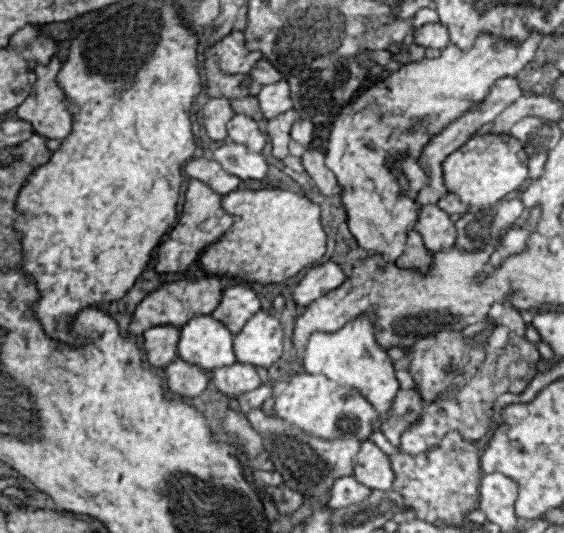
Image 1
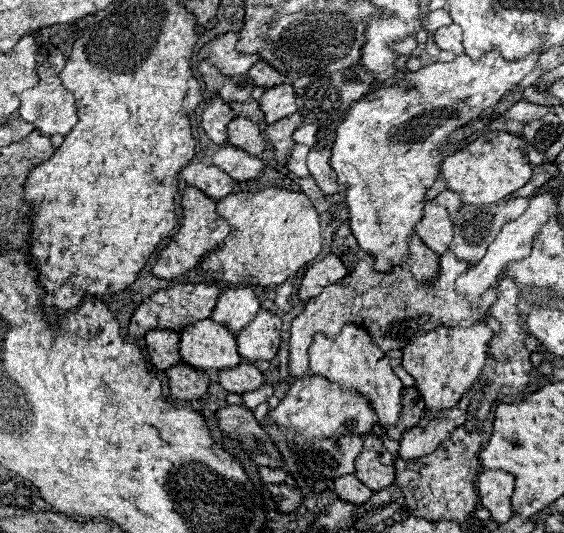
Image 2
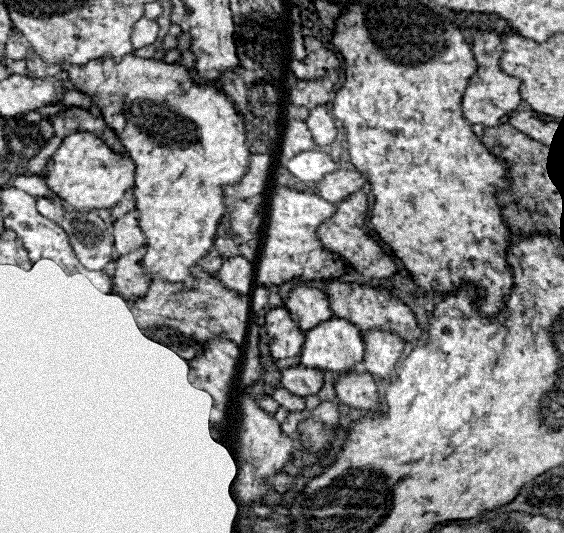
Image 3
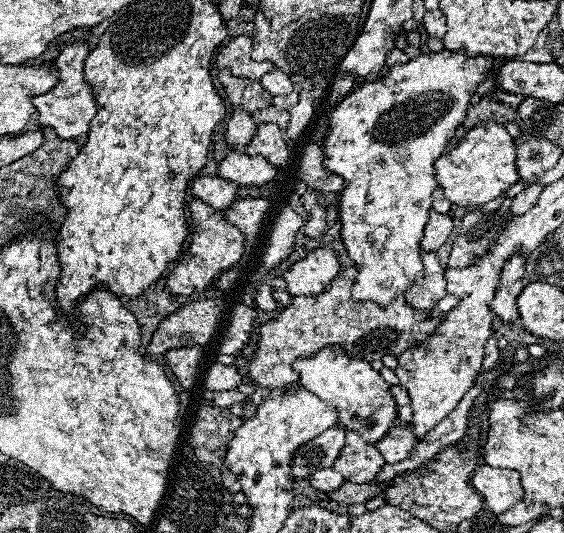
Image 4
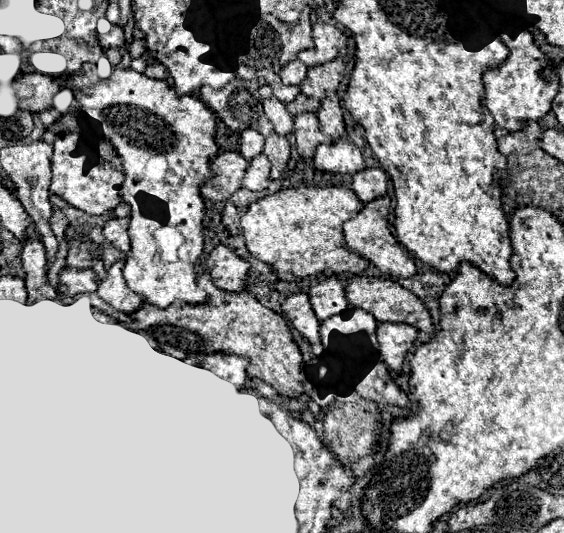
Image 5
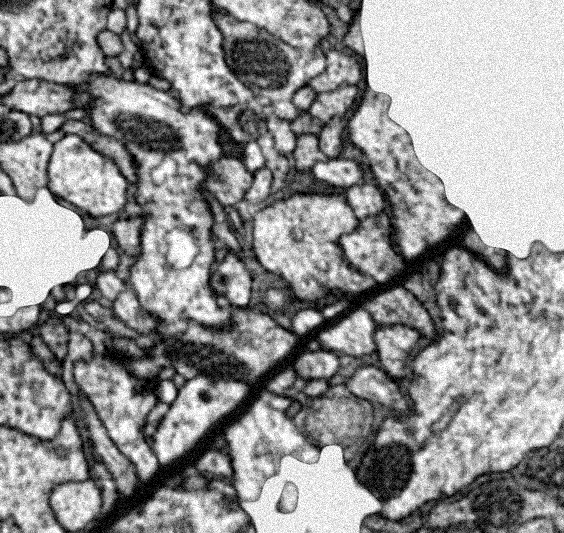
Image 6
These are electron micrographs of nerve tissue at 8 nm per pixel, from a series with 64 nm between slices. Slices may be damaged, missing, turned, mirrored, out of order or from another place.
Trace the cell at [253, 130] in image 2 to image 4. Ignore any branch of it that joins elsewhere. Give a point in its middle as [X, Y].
[268, 142]

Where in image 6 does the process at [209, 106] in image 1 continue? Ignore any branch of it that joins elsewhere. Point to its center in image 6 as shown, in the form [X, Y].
[330, 140]

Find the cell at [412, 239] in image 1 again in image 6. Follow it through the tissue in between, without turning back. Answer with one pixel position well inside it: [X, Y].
[126, 307]

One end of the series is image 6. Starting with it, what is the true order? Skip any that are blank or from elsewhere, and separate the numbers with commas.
6, 5, 4, 3, 2, 1

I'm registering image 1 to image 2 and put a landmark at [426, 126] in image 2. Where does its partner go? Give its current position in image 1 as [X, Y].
[421, 126]

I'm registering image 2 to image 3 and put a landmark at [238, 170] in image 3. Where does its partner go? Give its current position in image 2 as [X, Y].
[343, 168]

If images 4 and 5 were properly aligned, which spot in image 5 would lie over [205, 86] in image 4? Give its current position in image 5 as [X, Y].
[364, 68]

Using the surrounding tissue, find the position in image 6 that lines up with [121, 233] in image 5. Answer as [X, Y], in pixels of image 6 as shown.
[129, 235]

